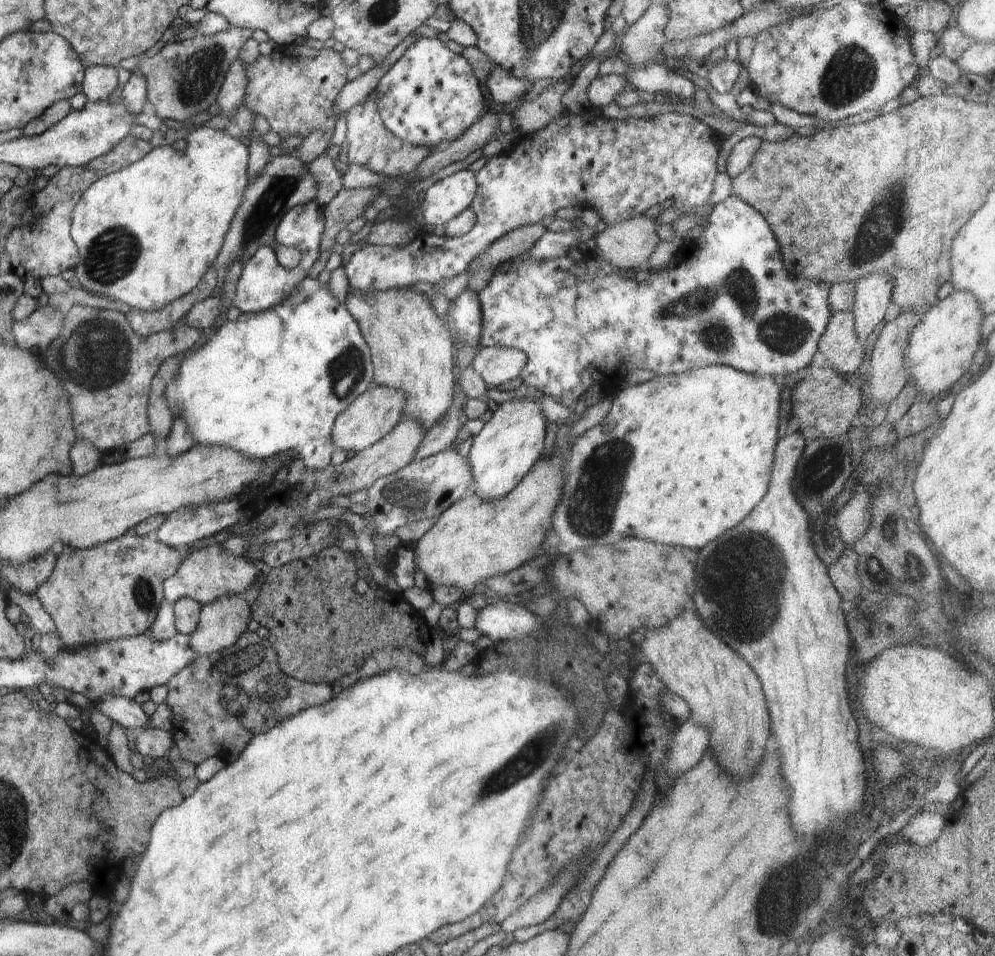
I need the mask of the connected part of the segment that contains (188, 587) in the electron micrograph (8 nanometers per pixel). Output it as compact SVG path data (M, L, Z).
M212 543L192 550L182 559L178 570L171 577L164 579L163 593L170 603L188 597L201 605L208 605L226 595L242 595L252 586L257 571L257 564L246 556L232 555L222 544Z

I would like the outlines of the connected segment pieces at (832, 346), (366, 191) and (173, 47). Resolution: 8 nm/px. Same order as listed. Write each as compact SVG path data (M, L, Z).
M850 311L833 312L826 325L826 330L820 336L817 344L817 350L822 352L824 358L826 358L832 368L843 376L845 374L854 374L865 355L863 344L858 340L854 327L855 318Z
M380 185L352 190L342 188L332 197L331 202L324 206L325 229L322 233L318 260L312 265L309 272L312 278L318 278L320 272L325 269L330 254L337 249L334 239L338 232L346 229L353 218L363 216L372 200L381 194Z
M231 26L213 35L196 34L184 41L168 41L154 56L140 56L138 70L147 82L147 99L156 114L165 122L186 125L215 104L231 64L254 31L251 28Z

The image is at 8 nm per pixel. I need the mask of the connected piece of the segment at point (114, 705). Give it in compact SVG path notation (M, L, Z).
M108 695L92 706L104 712L113 722L125 729L132 728L136 732L144 729L150 721L149 716L142 710L141 704L122 695Z

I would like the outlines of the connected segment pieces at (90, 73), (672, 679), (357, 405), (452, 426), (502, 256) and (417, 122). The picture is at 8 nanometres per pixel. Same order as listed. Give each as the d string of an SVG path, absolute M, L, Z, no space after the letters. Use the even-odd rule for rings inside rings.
M91 66L87 68L86 80L83 82L83 93L88 101L108 100L118 86L117 67Z
M692 610L682 612L682 622L678 614L668 624L646 631L644 640L636 649L646 656L668 691L677 694L689 704L690 720L706 725L711 730L710 747L717 754L721 765L731 775L747 779L763 759L764 752L767 752L768 748L764 750L764 746L770 738L770 716L766 710L767 704L760 679L754 669L744 662L744 657L740 658L735 650L721 641Z
M371 385L348 408L340 413L332 427L332 440L336 448L358 452L384 438L404 417L407 394L402 389Z
M456 382L453 392L453 403L445 417L440 418L425 432L425 437L416 451L415 458L423 459L443 450L450 449L454 444L458 431L465 421L463 407L469 398L463 388Z
M536 223L515 228L498 238L471 260L466 288L479 293L500 266L528 252L545 232L544 224Z
M418 37L378 83L375 93L380 118L385 127L402 140L431 150L442 148L480 119L484 99L478 81L470 63L461 54L451 52L438 37Z

